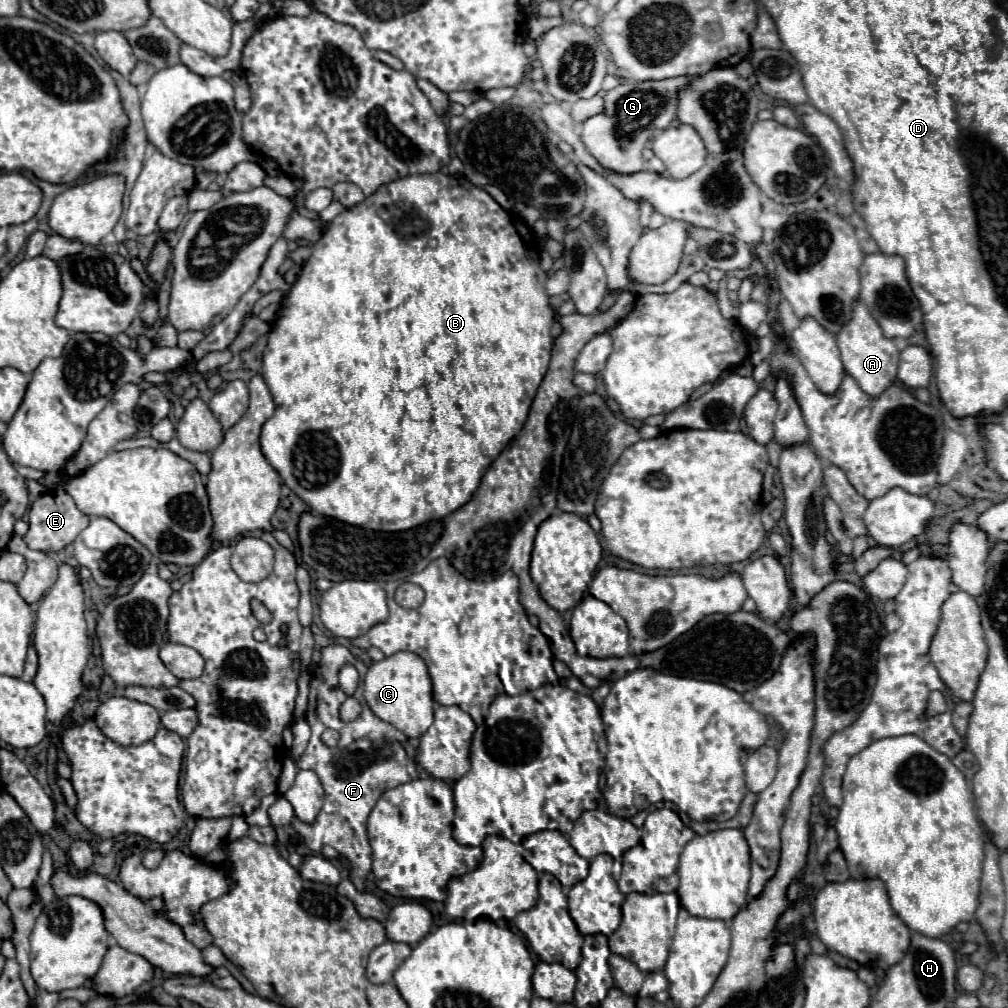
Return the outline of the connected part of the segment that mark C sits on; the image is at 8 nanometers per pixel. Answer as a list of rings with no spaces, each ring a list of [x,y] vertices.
[[[396,652],[380,662],[372,662],[364,680],[364,698],[370,710],[384,722],[396,726],[408,738],[420,738],[432,724],[434,700],[426,662],[414,652]]]

